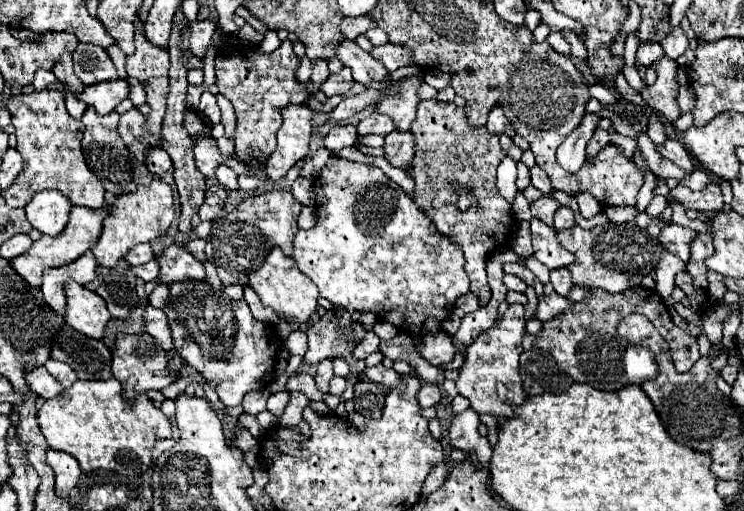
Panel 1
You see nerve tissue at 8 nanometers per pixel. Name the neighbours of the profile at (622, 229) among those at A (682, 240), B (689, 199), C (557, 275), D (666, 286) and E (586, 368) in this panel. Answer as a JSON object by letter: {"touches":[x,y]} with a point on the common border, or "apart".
{"A":{"touches":[660,243]},"B":"apart","C":{"touches":[570,276]},"D":{"touches":[659,261]},"E":{"touches":[614,292]}}

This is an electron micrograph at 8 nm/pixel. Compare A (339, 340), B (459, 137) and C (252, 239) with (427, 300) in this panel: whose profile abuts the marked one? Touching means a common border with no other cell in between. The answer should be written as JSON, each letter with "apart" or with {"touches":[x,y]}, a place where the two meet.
{"A":{"touches":[342,308]},"B":{"touches":[446,239]},"C":{"touches":[292,242]}}

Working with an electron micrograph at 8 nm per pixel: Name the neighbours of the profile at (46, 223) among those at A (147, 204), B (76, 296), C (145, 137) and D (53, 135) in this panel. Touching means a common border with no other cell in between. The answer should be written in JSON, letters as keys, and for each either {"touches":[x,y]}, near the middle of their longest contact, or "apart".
{"A":"apart","B":"apart","C":"apart","D":{"touches":[51,189]}}

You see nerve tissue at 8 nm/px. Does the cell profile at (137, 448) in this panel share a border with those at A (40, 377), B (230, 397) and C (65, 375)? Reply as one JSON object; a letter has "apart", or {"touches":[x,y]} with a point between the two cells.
{"A":{"touches":[55,396]},"B":"apart","C":{"touches":[70,386]}}

